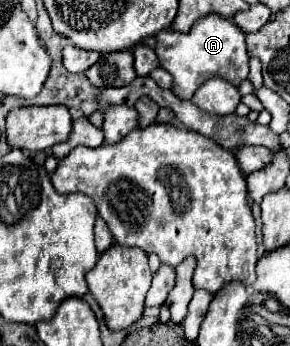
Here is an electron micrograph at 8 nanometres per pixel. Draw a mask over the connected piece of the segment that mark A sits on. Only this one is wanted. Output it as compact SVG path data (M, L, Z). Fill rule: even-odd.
M204 16L200 18L188 34L180 34L176 30L160 30L156 34L156 56L160 68L172 74L172 92L180 100L190 100L200 84L204 84L212 76L220 76L232 84L246 80L248 76L248 52L244 42L244 32L232 24L228 18L220 16Z

